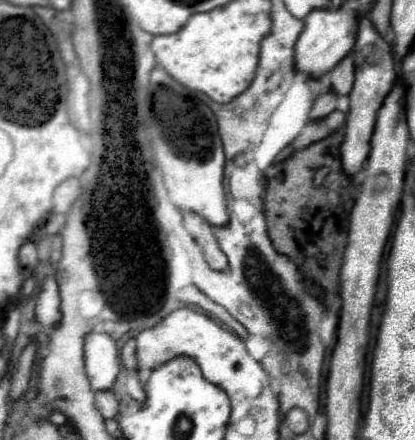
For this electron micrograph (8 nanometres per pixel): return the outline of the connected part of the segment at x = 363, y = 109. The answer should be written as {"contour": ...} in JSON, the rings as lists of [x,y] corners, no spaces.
{"contour":[[[367,16],[359,20],[357,46],[353,48],[353,56],[355,56],[355,84],[353,84],[353,90],[349,92],[351,110],[347,112],[345,140],[341,144],[341,162],[349,178],[353,178],[363,168],[363,162],[367,160],[371,132],[375,130],[375,116],[383,104],[383,96],[387,96],[387,92],[391,90],[391,84],[395,84],[395,78],[397,78],[391,48],[385,44],[381,34],[377,34],[377,30],[373,28]]]}

